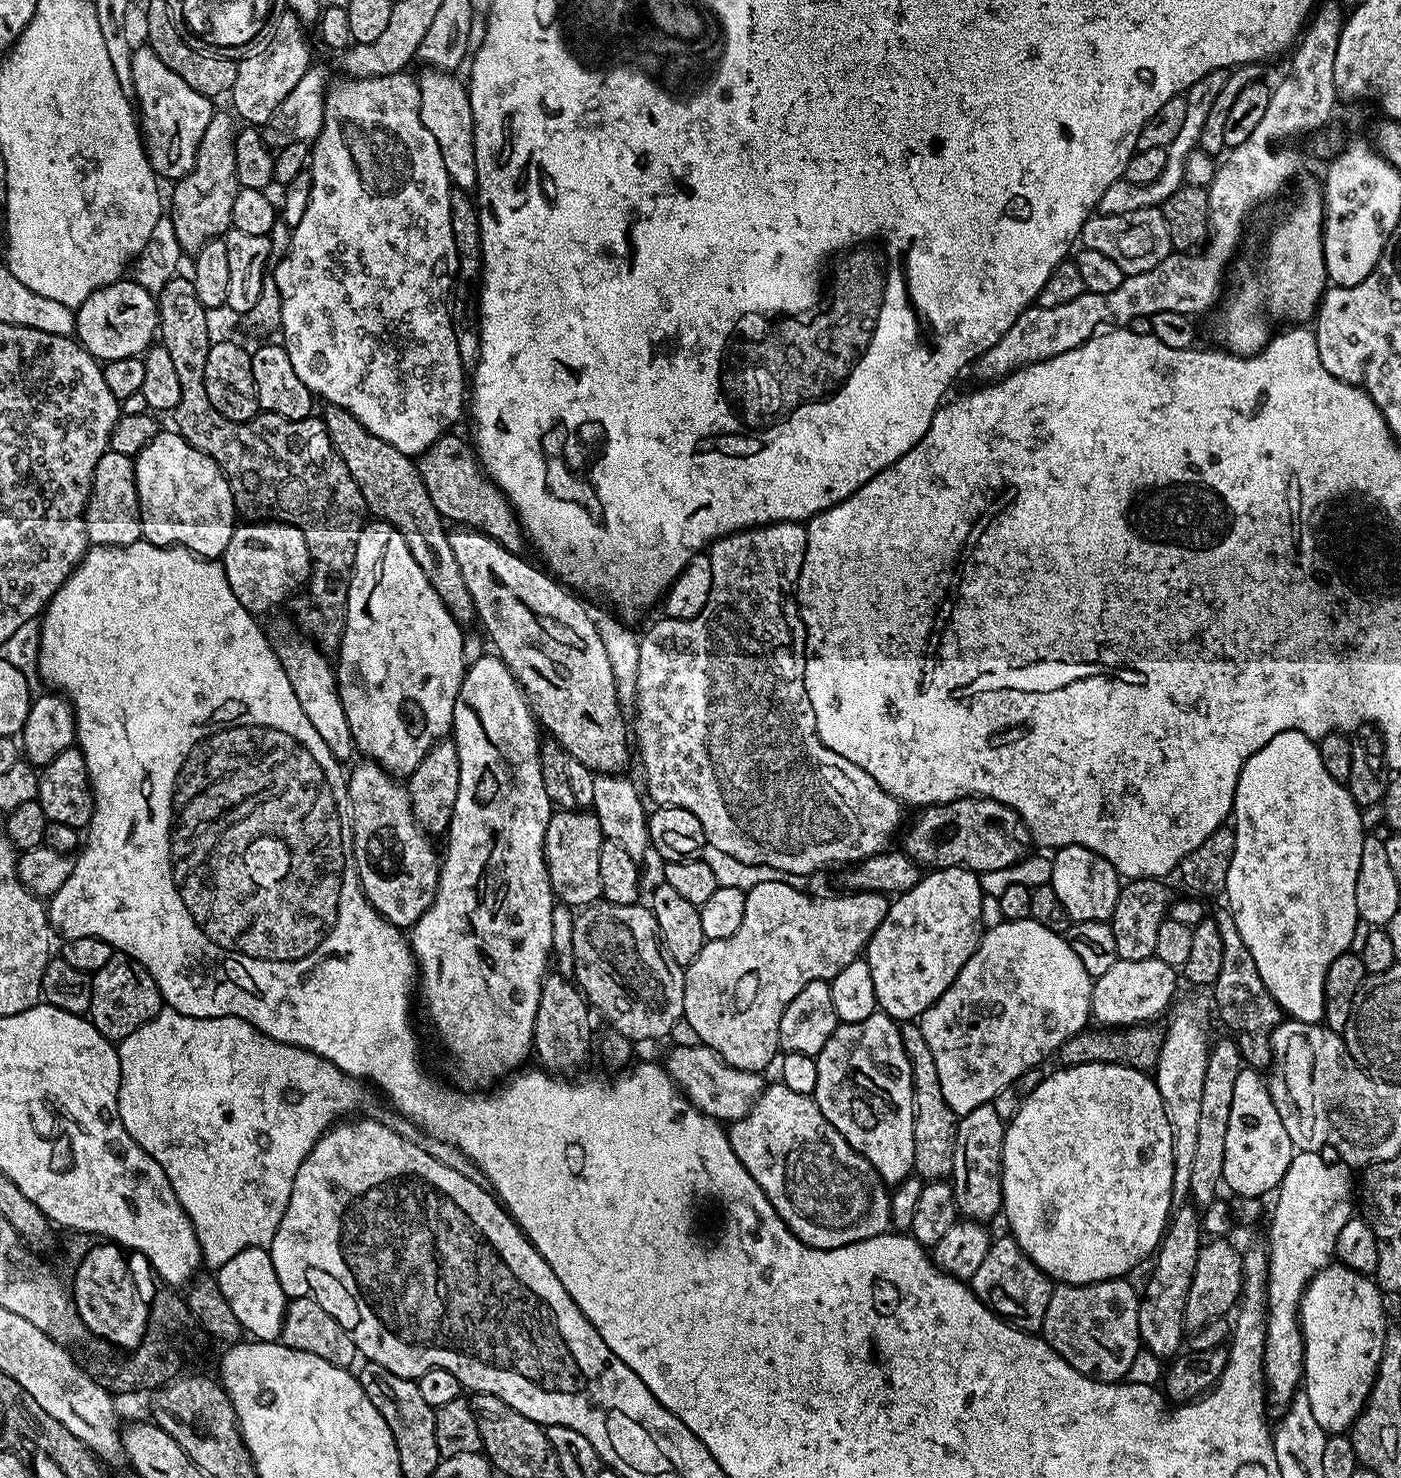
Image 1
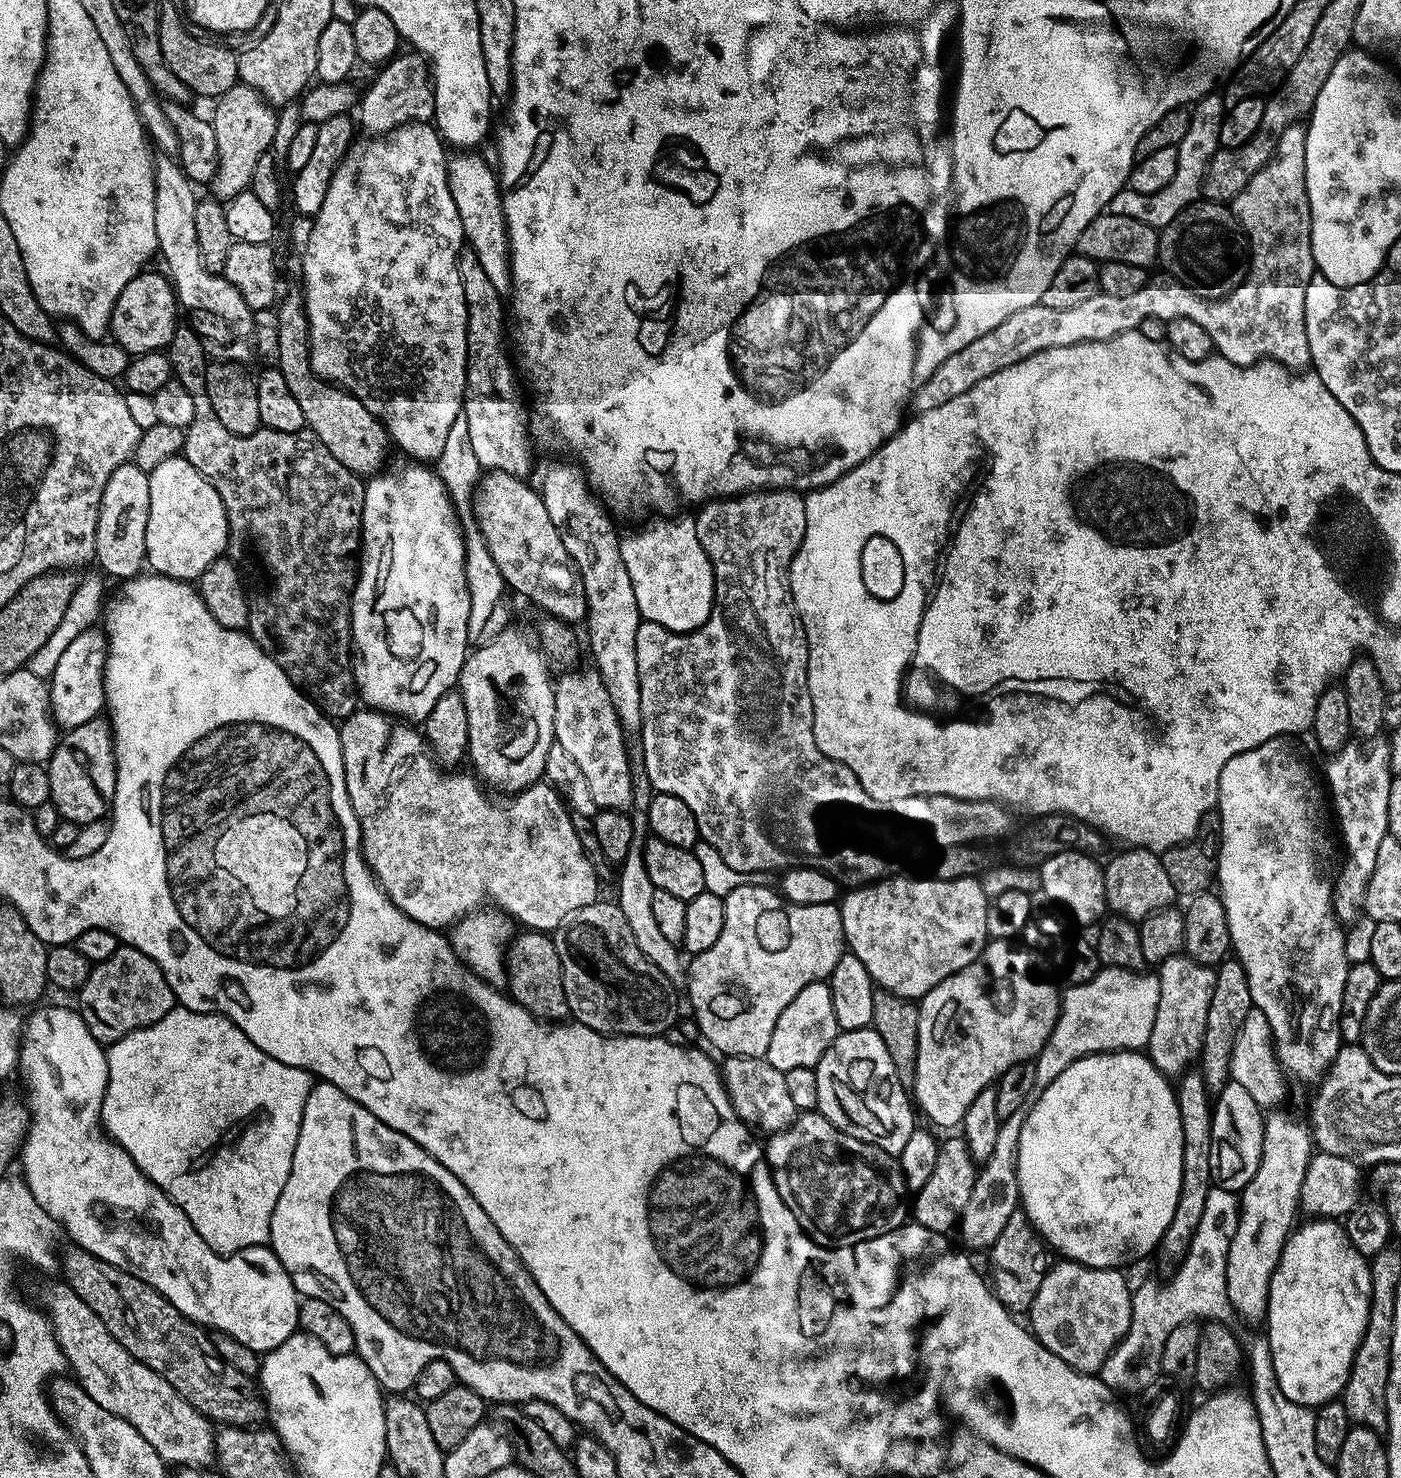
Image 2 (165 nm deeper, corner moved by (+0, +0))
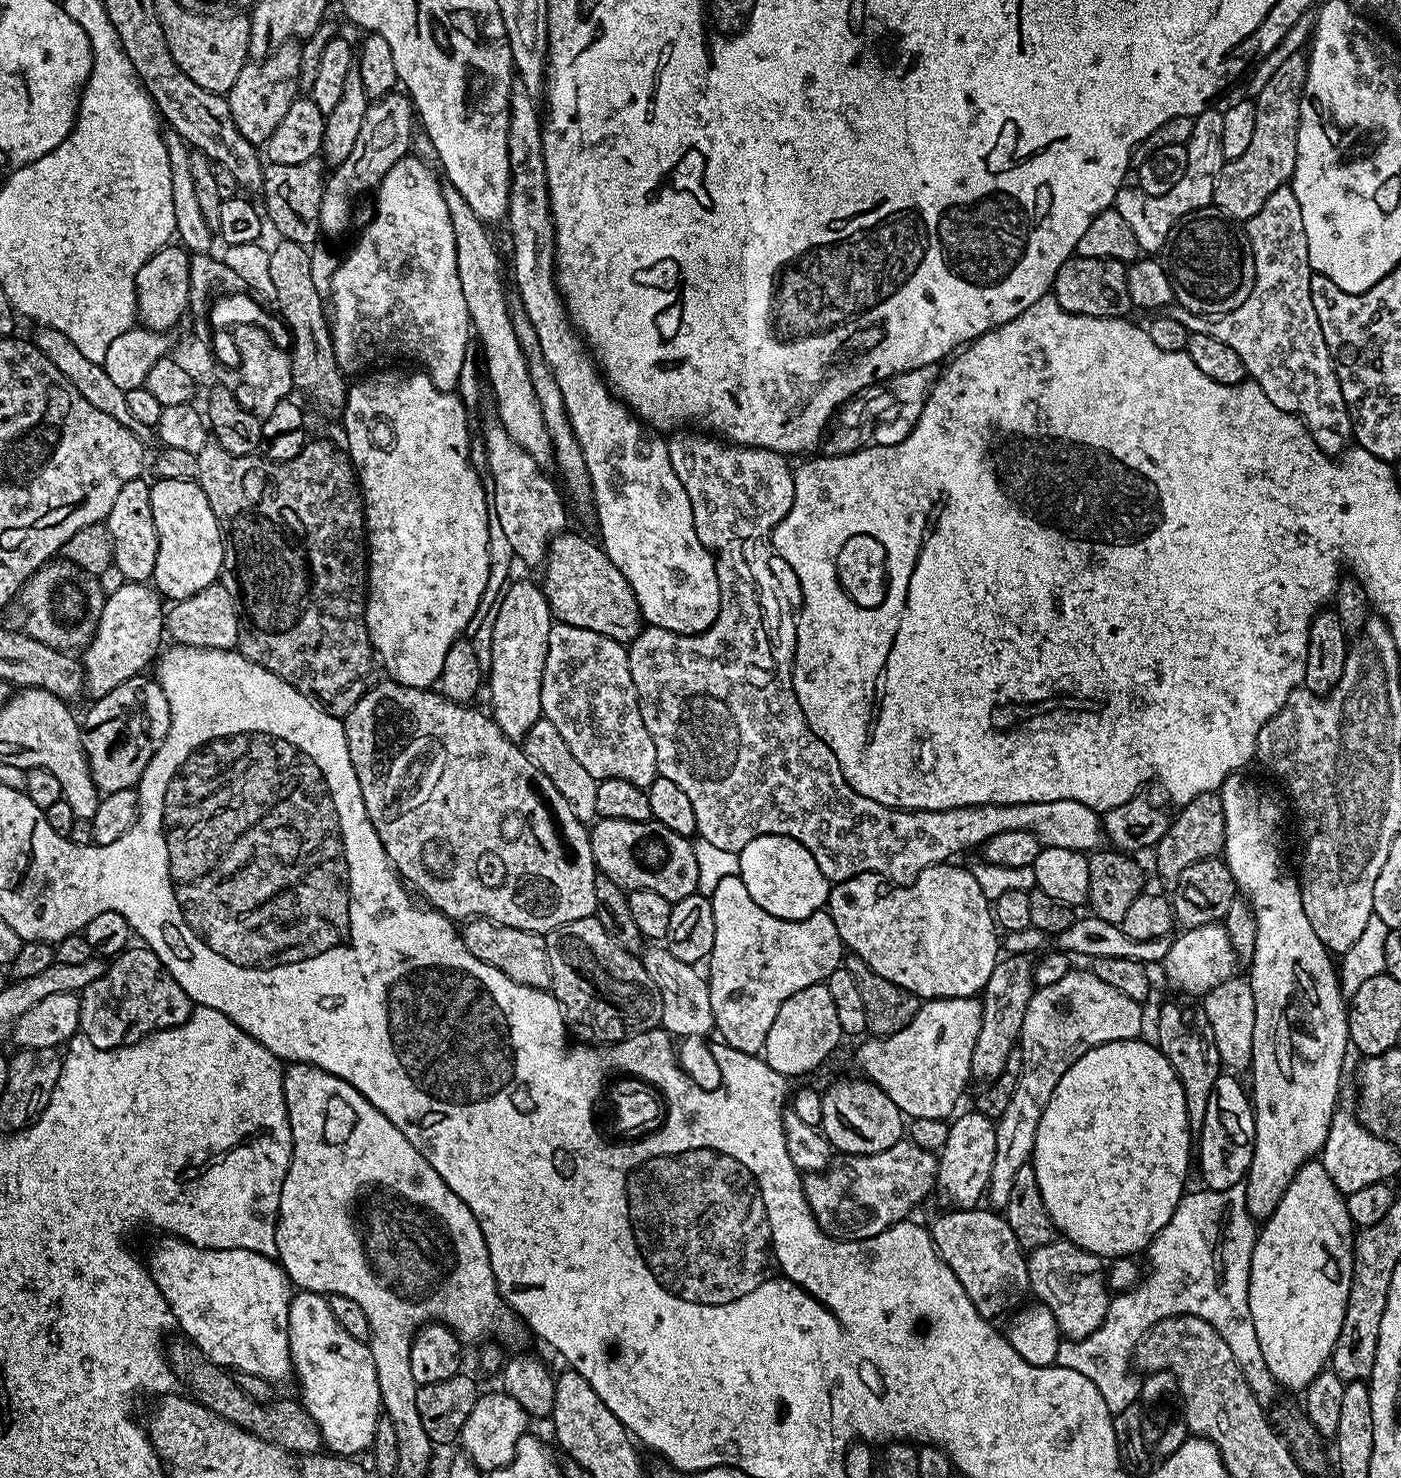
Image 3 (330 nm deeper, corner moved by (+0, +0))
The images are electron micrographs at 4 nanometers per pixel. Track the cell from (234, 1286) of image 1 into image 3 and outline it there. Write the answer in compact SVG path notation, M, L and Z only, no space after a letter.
M165 1235L160 1239L164 1240L158 1241L156 1249L149 1256L146 1256L148 1274L154 1278L160 1295L166 1298L166 1302L172 1311L173 1321L178 1322L178 1328L181 1328L185 1332L181 1333L191 1343L196 1345L196 1349L210 1362L214 1362L225 1370L232 1369L236 1372L245 1372L246 1374L258 1374L258 1378L266 1378L273 1382L284 1380L287 1376L291 1377L293 1370L292 1355L290 1354L290 1346L288 1345L288 1315L290 1314L290 1302L294 1295L294 1288L279 1263L273 1257L263 1256L254 1250L242 1250L241 1248L199 1248L196 1243L191 1244L190 1242L169 1235Z

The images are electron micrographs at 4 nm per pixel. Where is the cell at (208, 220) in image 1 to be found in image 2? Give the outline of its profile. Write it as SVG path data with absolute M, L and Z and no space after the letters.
M239 82L226 90L226 94L219 96L215 104L210 123L218 146L218 170L212 179L210 191L215 199L227 202L240 192L249 191L258 158L269 155L278 112L262 98L262 94L258 94L258 90Z

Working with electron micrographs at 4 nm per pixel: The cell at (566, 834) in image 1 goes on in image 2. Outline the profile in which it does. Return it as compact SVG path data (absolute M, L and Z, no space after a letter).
M367 706L351 712L339 725L340 749L342 750L342 762L344 763L344 777L346 778L346 790L350 794L350 802L354 814L358 818L360 827L360 850L364 853L364 860L368 864L384 893L410 918L414 918L420 924L437 930L447 929L455 925L457 920L468 916L471 912L483 909L485 906L495 906L499 911L512 917L517 925L528 930L551 933L560 923L573 916L582 906L595 904L598 899L596 883L598 877L596 869L588 861L588 855L582 850L582 842L578 842L578 834L574 830L572 812L567 804L560 799L559 792L547 782L537 782L518 792L509 795L504 800L492 801L484 791L485 785L471 771L445 770L437 764L432 753L428 751L428 745L421 733L416 732L411 723L401 722L393 718L387 712L378 712Z

